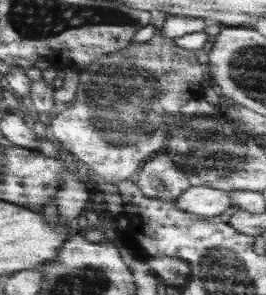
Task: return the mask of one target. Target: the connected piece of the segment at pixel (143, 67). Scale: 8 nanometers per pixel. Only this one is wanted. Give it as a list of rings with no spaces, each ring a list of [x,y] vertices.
[[[156,18],[153,35],[147,42],[130,43],[111,55],[93,61],[89,67],[79,72],[79,85],[69,109],[59,108],[59,113],[45,120],[49,139],[58,148],[67,150],[78,158],[77,163],[91,168],[104,182],[132,179],[137,170],[149,158],[161,152],[165,142],[165,130],[181,122],[181,104],[195,100],[203,70],[194,52],[177,47],[172,38],[167,38],[160,30],[164,18]]]

